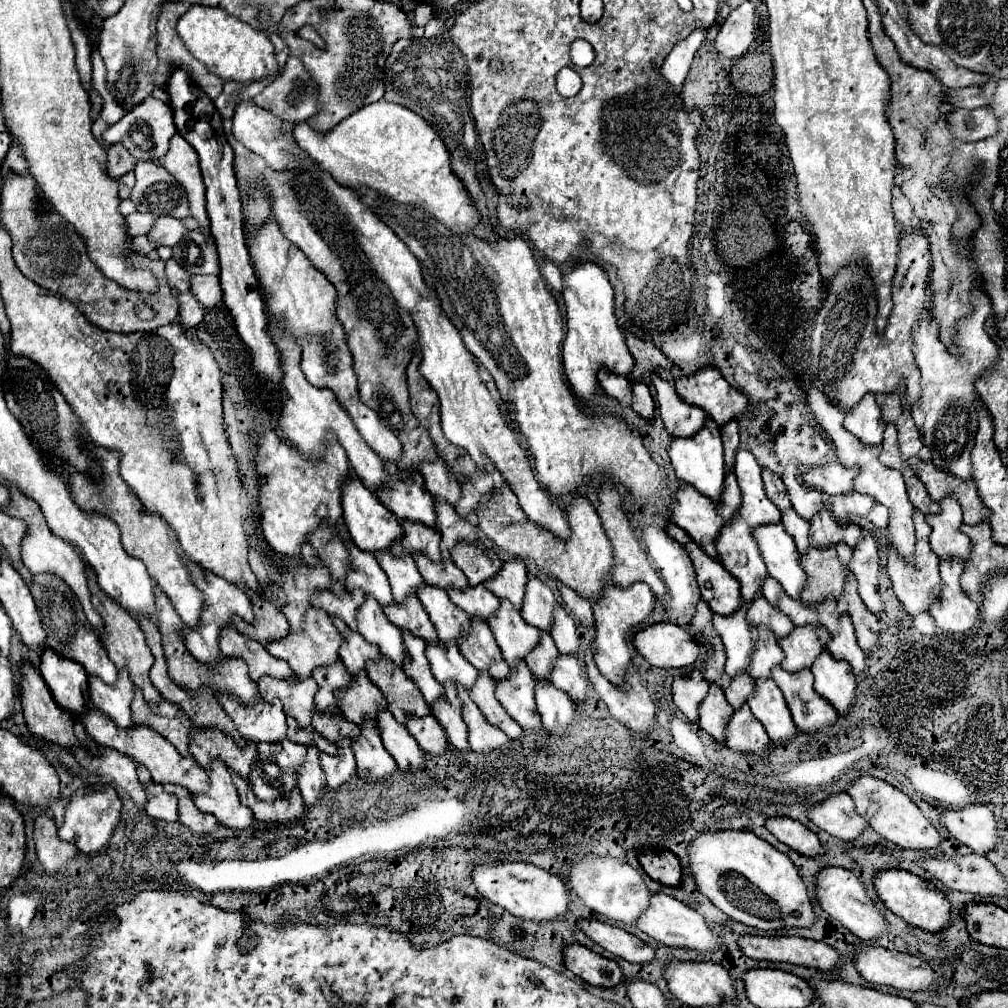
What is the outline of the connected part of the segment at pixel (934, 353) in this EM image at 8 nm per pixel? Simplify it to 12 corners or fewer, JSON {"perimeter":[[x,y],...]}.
{"perimeter":[[991,301],[957,323],[959,355],[929,311],[915,361],[921,397],[911,409],[933,465],[971,479],[975,381],[998,347],[985,331]]}

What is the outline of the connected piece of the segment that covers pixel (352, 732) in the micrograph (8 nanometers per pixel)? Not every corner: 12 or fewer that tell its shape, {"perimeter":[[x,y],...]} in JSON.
{"perimeter":[[313,713],[313,729],[331,743],[359,737],[359,727]]}

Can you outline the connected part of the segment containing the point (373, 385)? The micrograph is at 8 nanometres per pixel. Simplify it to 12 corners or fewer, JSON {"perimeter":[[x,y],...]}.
{"perimeter":[[233,135],[243,195],[337,289],[359,399],[401,439],[401,479],[439,459],[409,405],[417,329],[305,167]]}

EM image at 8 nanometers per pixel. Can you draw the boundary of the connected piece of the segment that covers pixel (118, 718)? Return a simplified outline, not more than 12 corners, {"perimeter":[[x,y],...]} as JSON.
{"perimeter":[[127,671],[113,687],[89,677],[93,707],[121,729],[133,727],[135,687]]}

